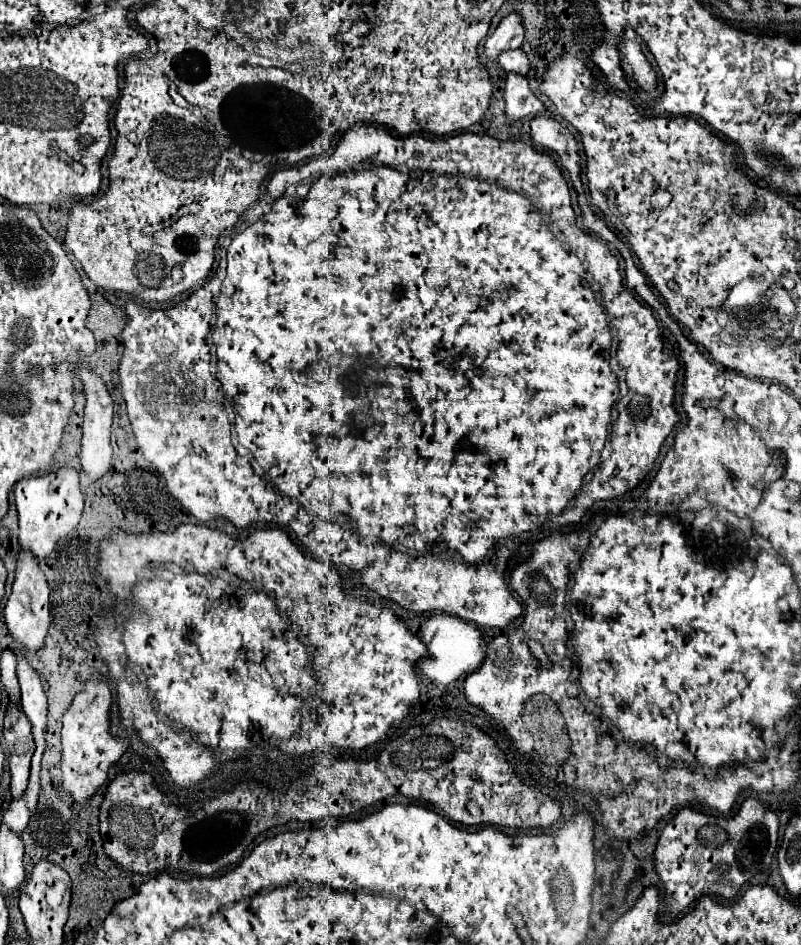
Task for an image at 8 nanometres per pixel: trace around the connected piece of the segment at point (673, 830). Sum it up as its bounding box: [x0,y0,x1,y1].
[655,798,779,918]

